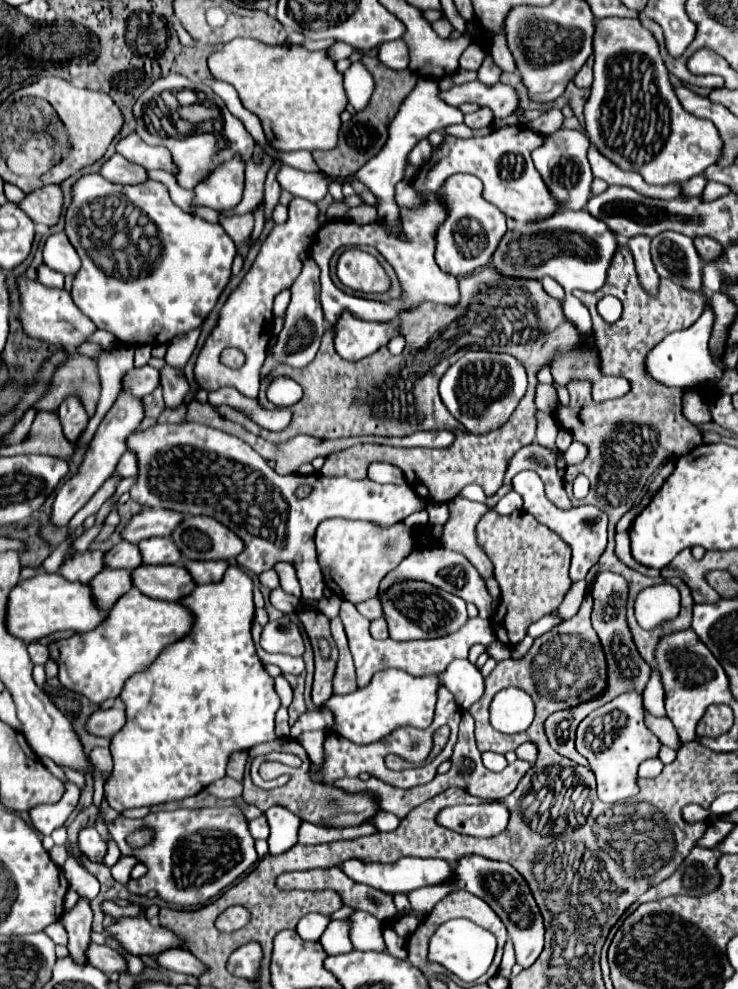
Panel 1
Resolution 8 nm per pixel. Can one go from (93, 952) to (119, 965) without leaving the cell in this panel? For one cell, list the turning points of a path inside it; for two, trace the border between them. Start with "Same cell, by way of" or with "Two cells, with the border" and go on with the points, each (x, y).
Same cell, by way of (106, 959)

